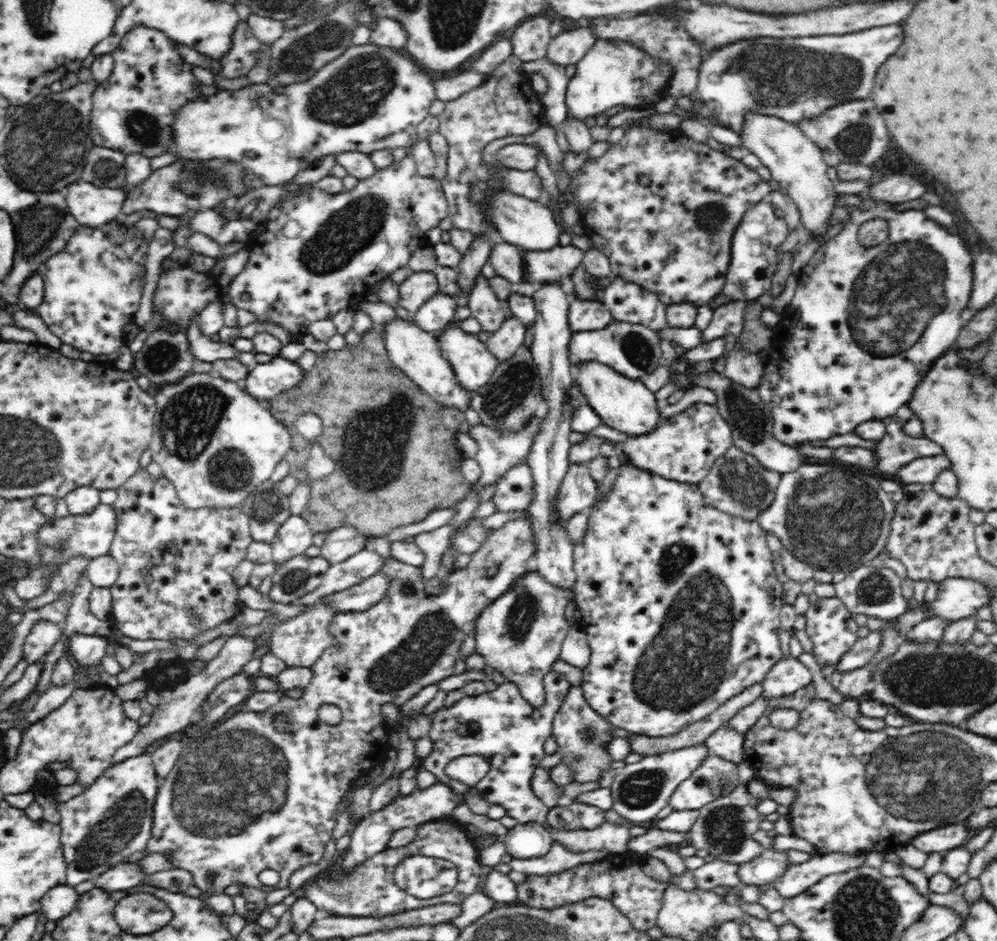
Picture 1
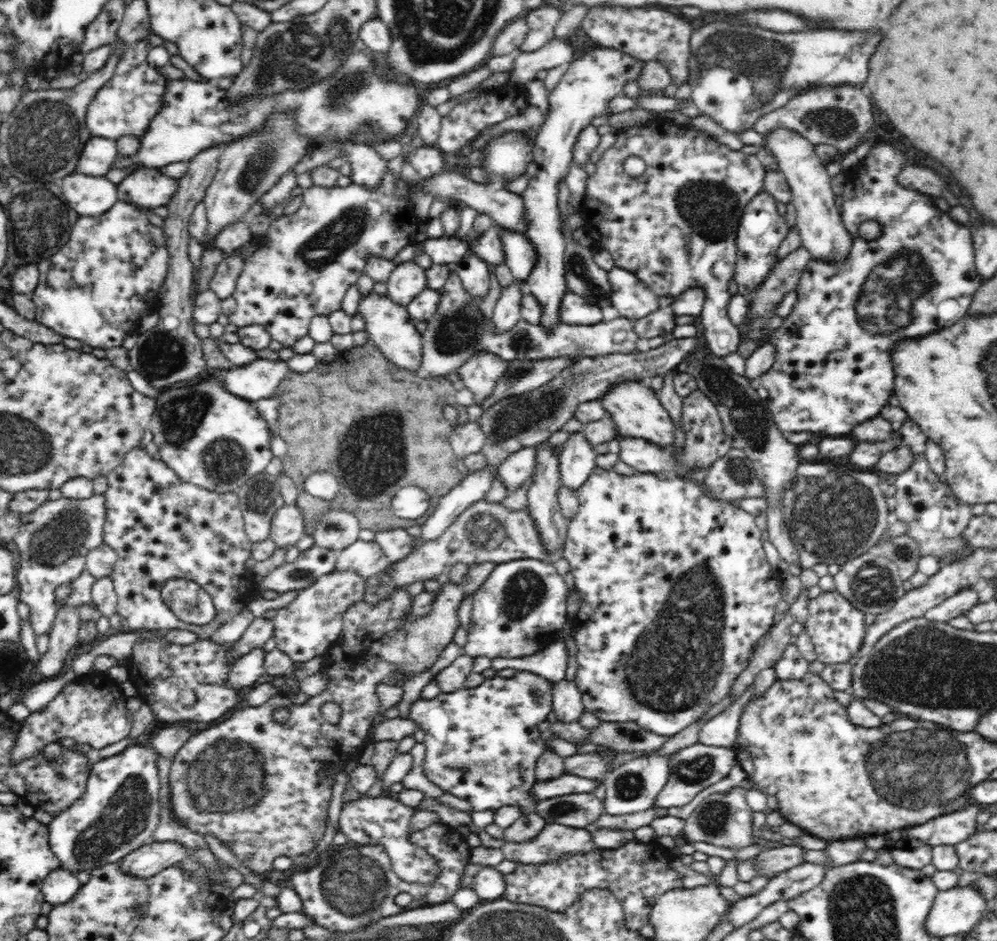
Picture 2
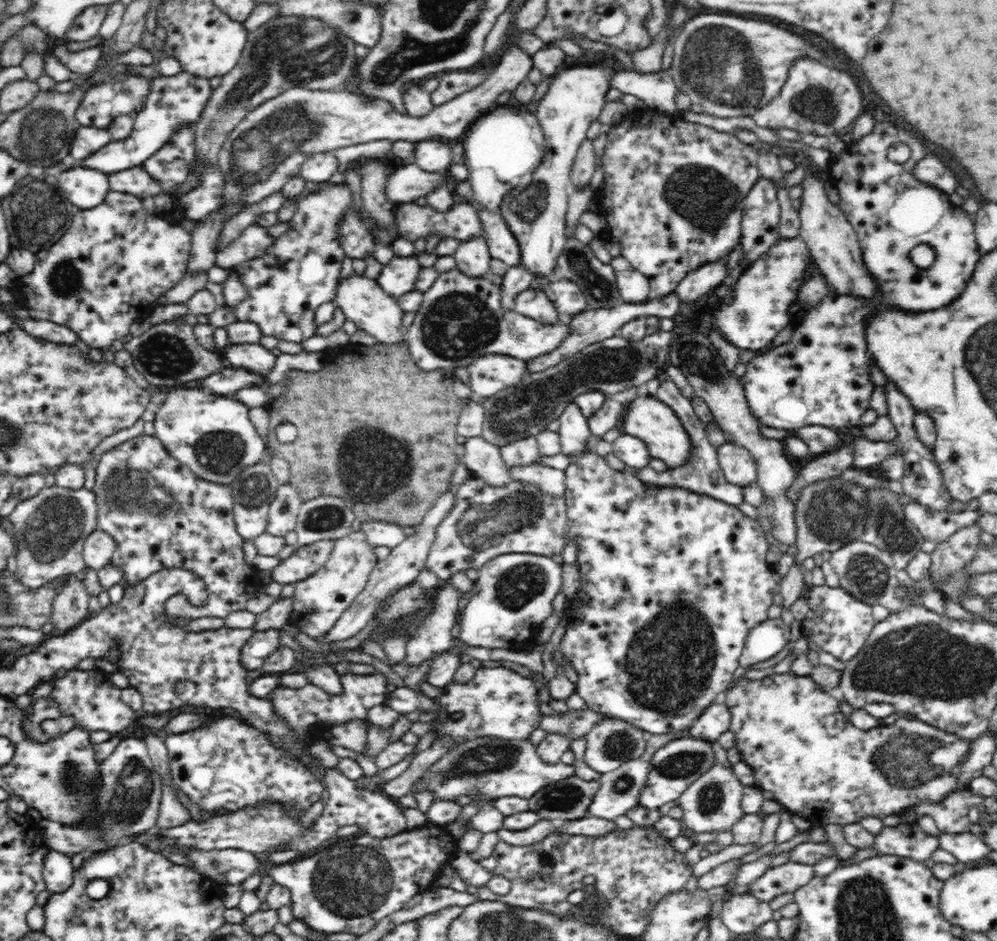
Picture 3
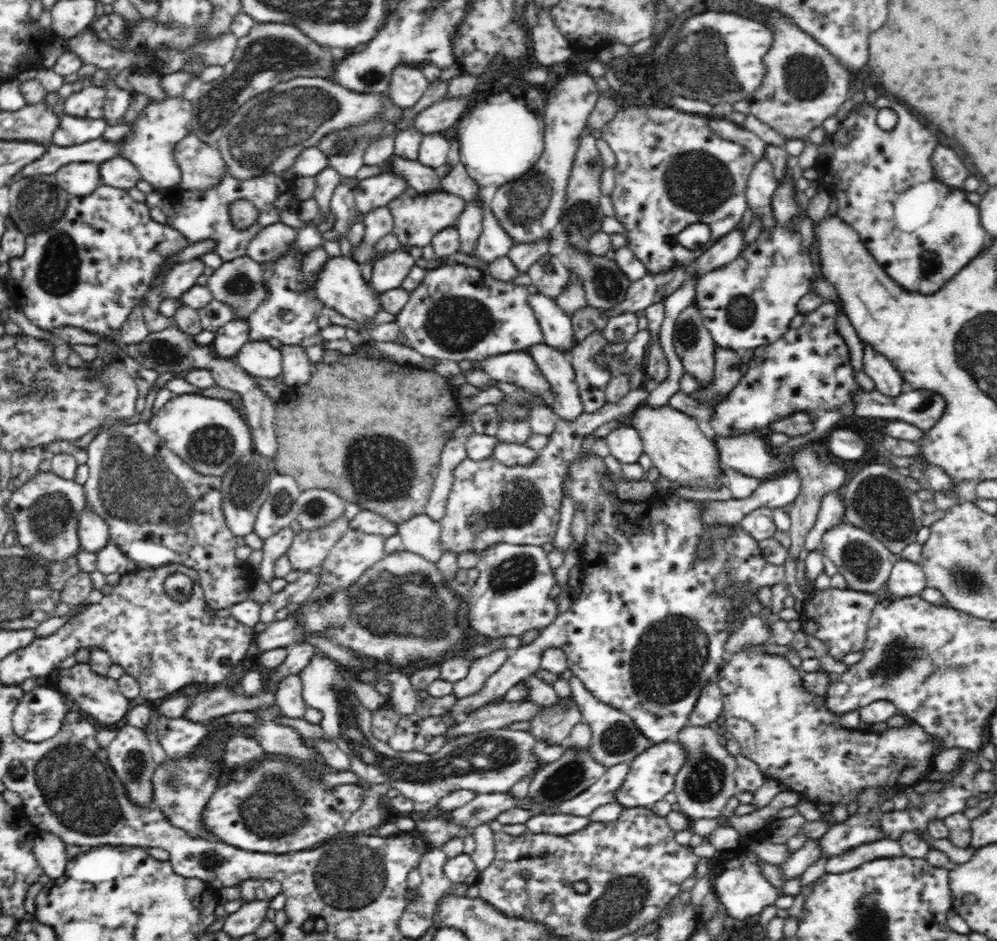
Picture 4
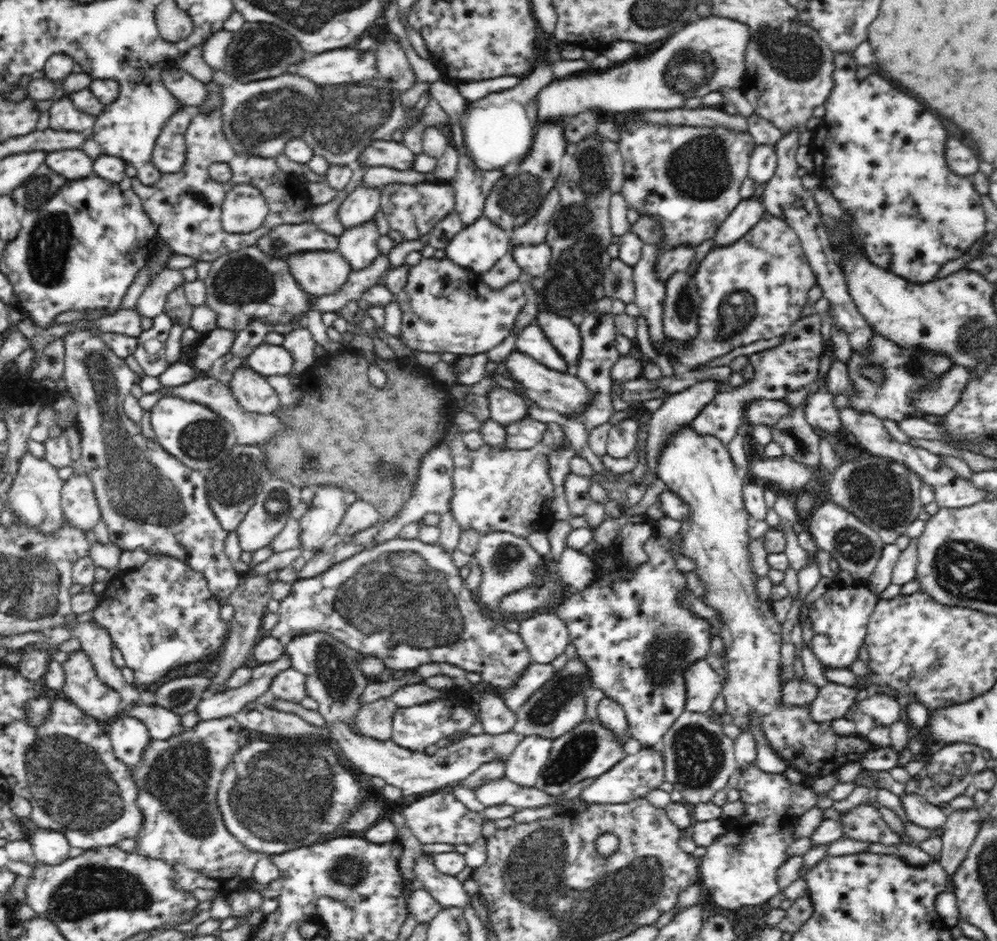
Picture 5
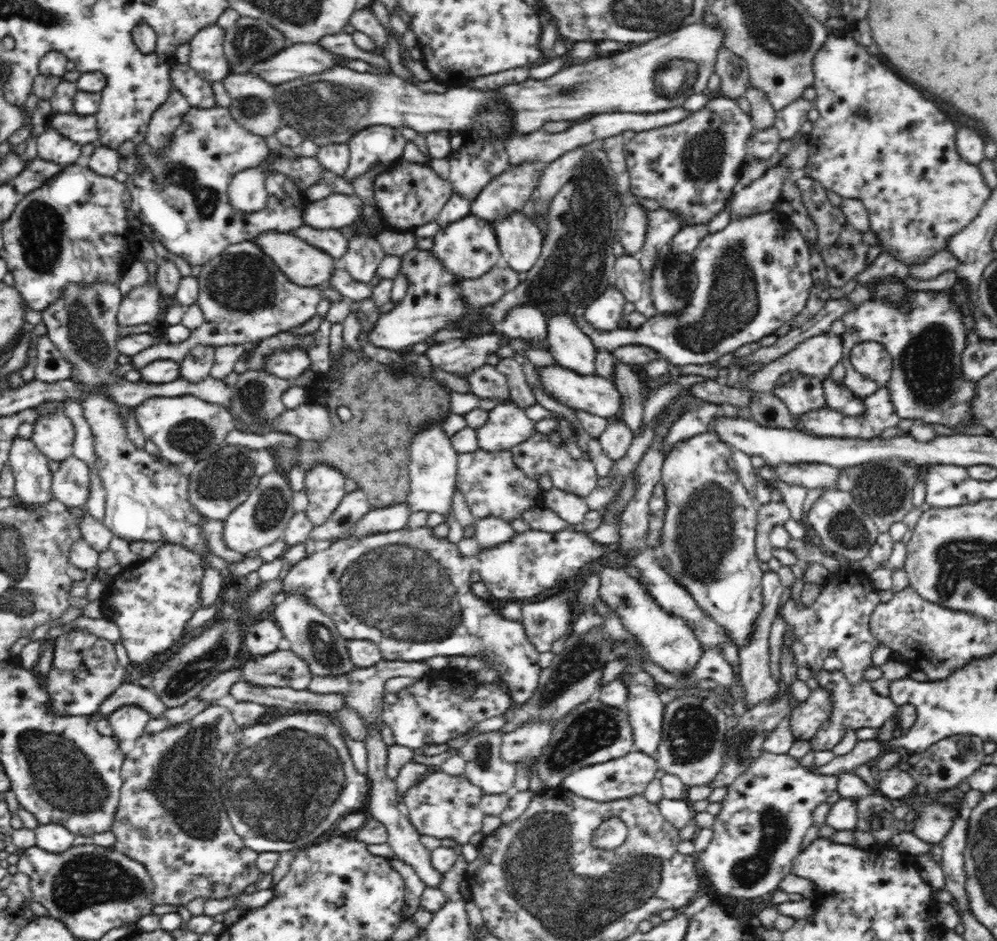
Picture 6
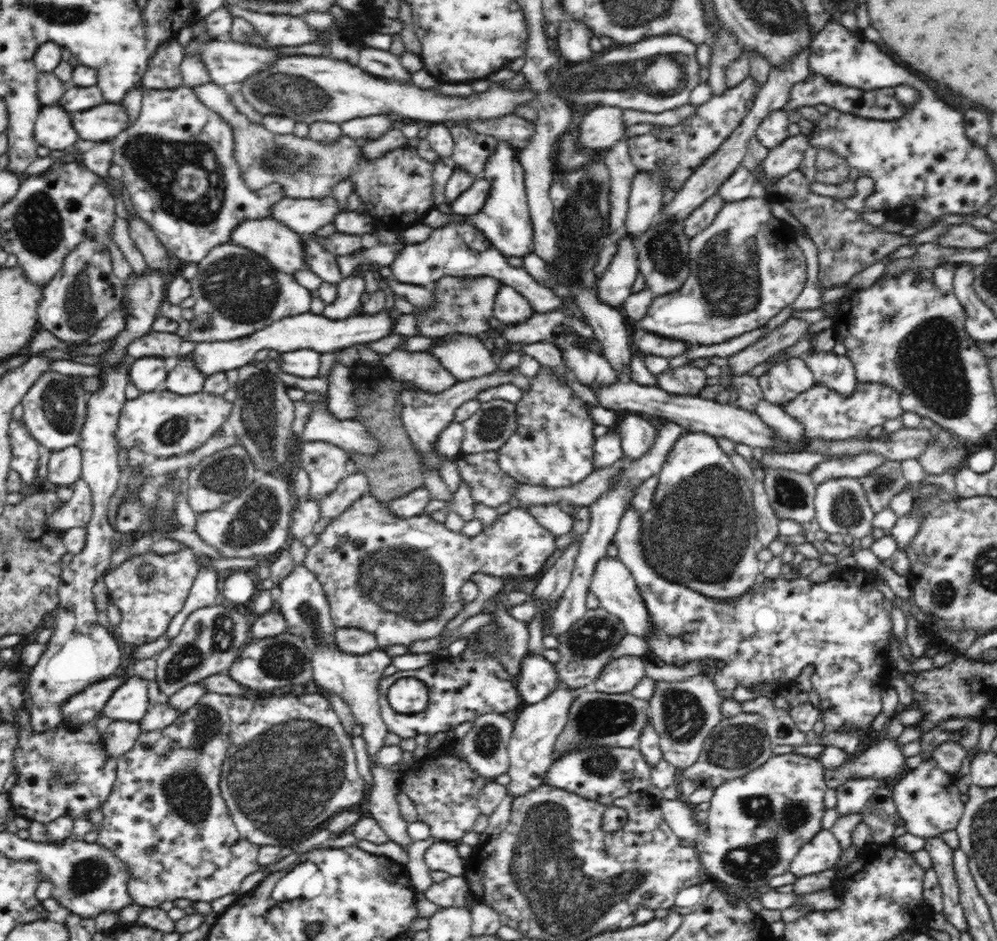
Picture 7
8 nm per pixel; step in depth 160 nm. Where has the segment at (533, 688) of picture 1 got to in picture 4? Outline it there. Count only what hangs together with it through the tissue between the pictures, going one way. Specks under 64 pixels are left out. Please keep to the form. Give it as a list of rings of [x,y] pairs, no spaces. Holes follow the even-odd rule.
[[[498,542],[480,552],[480,560],[475,568],[480,572],[480,576],[470,589],[470,596],[466,601],[466,607],[470,610],[466,617],[470,619],[470,629],[474,630],[476,635],[479,634],[488,639],[520,637],[523,633],[533,629],[542,630],[554,622],[556,614],[558,614],[558,597],[552,600],[550,592],[557,582],[550,559],[541,547]]]

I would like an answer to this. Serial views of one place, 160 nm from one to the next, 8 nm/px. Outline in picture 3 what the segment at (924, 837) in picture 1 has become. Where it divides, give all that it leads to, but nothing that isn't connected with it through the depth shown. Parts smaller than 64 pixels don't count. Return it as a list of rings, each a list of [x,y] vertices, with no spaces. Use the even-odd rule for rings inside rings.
[[[956,792],[944,796],[940,802],[920,802],[914,806],[916,818],[932,816],[940,829],[940,832],[948,834],[960,834],[970,832],[970,819],[968,810],[972,806],[980,807],[980,800],[974,798],[970,792]]]

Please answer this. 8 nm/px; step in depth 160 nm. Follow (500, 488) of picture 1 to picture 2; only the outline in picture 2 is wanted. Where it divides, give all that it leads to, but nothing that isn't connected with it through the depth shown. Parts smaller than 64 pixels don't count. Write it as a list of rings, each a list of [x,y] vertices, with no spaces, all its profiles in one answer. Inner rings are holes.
[[[536,446],[520,448],[518,452],[510,454],[499,466],[499,479],[509,492],[514,492],[518,486],[522,486],[531,477],[536,462],[536,453]]]

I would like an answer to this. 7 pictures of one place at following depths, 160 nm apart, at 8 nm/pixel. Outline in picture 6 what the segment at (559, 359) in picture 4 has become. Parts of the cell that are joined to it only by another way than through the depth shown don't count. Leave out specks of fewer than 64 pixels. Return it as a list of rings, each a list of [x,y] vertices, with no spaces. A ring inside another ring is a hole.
[[[519,303],[506,312],[506,318],[497,328],[508,339],[532,339],[534,348],[548,349],[547,346],[547,318],[545,314],[530,303]]]

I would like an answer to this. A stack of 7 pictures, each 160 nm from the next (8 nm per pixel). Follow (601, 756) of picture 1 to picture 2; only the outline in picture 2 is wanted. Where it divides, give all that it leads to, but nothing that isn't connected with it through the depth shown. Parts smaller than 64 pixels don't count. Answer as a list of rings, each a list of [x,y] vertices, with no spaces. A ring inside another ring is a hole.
[[[561,680],[552,686],[553,711],[560,723],[578,723],[585,707],[583,706],[582,693],[575,681]]]

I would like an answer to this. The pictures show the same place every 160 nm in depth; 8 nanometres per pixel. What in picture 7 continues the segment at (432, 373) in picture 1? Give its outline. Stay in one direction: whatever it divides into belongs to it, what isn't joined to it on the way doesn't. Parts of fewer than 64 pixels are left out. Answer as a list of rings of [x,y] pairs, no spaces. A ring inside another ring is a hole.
[[[247,219],[247,222],[240,223],[231,232],[230,244],[240,245],[245,249],[252,250],[262,255],[270,264],[279,271],[292,275],[298,270],[304,270],[306,266],[306,251],[303,236],[294,233],[288,226],[274,219]]]

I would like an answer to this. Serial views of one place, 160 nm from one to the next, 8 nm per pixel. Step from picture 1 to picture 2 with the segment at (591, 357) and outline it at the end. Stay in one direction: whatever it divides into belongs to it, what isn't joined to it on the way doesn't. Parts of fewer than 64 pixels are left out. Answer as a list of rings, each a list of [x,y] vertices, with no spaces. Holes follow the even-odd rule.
[[[456,271],[450,272],[446,284],[438,290],[440,302],[438,310],[426,320],[427,327],[422,335],[421,375],[425,377],[442,377],[456,373],[460,366],[472,355],[488,351],[498,355],[502,360],[538,360],[570,356],[571,362],[579,358],[606,356],[606,354],[630,354],[640,352],[638,334],[634,331],[633,320],[618,317],[610,321],[584,326],[582,324],[555,323],[546,327],[541,323],[530,324],[520,319],[512,330],[500,331],[494,326],[493,318],[486,319],[480,313],[482,298],[474,298],[462,284]]]

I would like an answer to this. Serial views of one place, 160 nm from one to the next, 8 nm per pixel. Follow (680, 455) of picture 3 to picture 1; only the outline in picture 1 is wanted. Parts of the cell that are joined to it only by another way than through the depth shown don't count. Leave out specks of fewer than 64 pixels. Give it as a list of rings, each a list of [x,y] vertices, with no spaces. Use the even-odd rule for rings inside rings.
[[[598,361],[585,362],[578,365],[578,376],[574,382],[586,397],[596,414],[604,424],[618,430],[625,436],[645,435],[652,432],[666,418],[660,417],[654,394],[644,385],[643,381],[630,379],[620,375]]]

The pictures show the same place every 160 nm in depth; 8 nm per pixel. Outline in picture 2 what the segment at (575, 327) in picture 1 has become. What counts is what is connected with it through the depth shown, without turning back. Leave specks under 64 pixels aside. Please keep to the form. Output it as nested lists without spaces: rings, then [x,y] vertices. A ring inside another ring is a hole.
[[[567,291],[560,302],[560,322],[566,324],[582,324],[590,326],[602,322],[602,309],[594,304],[586,302],[579,294]]]

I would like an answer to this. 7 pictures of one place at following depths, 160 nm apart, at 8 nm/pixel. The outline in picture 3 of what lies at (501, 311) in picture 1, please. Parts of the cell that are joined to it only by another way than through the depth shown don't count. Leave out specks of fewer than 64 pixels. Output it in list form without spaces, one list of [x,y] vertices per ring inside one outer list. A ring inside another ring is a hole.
[[[484,237],[467,240],[459,244],[453,255],[457,269],[474,278],[485,277],[490,272],[490,260],[492,255],[488,250]]]

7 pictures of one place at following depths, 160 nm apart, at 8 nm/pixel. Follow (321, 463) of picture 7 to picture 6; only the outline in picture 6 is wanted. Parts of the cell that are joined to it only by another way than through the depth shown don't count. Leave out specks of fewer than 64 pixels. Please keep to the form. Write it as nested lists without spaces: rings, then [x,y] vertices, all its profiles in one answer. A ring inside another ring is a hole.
[[[316,464],[305,474],[305,493],[309,500],[306,516],[313,527],[324,524],[344,498],[346,477],[329,464]]]

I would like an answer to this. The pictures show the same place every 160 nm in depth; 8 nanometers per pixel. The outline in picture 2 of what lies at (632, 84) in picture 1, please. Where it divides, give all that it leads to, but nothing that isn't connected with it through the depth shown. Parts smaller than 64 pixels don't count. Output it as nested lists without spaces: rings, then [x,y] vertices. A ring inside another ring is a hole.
[[[597,46],[576,57],[558,86],[548,98],[548,118],[540,128],[534,145],[534,160],[528,166],[528,186],[520,197],[523,202],[523,222],[527,222],[528,236],[535,250],[534,268],[526,278],[526,289],[534,295],[542,307],[541,325],[550,327],[560,323],[558,308],[563,294],[568,291],[565,281],[565,236],[560,229],[561,212],[558,206],[558,183],[564,180],[573,162],[575,142],[582,130],[591,125],[594,118],[606,114],[610,101],[623,95],[628,82],[638,81],[644,62],[615,48]]]

